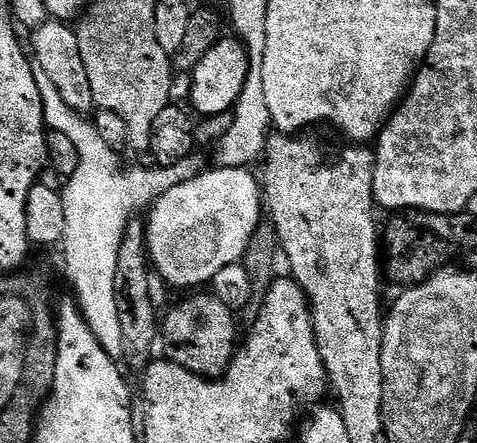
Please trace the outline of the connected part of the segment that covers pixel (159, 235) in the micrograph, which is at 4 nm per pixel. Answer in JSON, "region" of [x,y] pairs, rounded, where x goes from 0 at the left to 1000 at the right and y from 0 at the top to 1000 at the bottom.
{"region":[[[455,377],[434,379],[430,386],[411,393],[403,404],[394,404],[386,413],[377,413],[369,422],[361,422],[348,436],[338,436],[331,451],[312,465],[310,483],[314,492],[304,492],[306,510],[306,569],[314,573],[314,596],[321,614],[331,616],[356,643],[375,643],[377,650],[390,652],[396,643],[415,643],[407,648],[423,648],[430,639],[447,637],[453,612],[463,612],[468,603],[501,596],[509,587],[522,542],[528,540],[530,526],[541,508],[553,499],[553,460],[551,460],[551,424],[539,397],[524,393],[522,379],[512,381],[459,381]]]}

